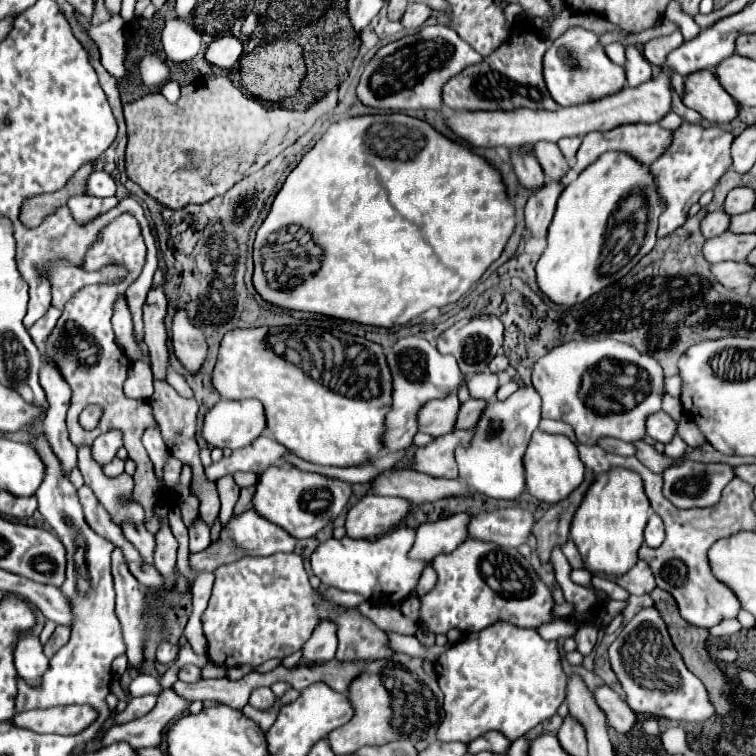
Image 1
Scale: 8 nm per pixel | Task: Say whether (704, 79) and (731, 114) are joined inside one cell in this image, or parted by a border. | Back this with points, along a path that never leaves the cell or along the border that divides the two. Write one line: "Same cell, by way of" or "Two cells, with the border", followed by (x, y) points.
Same cell, by way of (710, 101)

